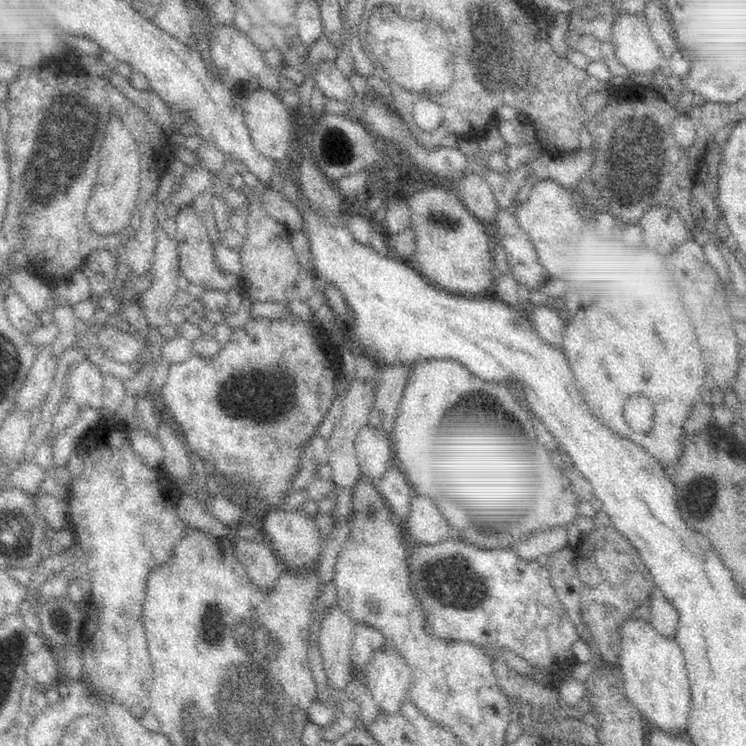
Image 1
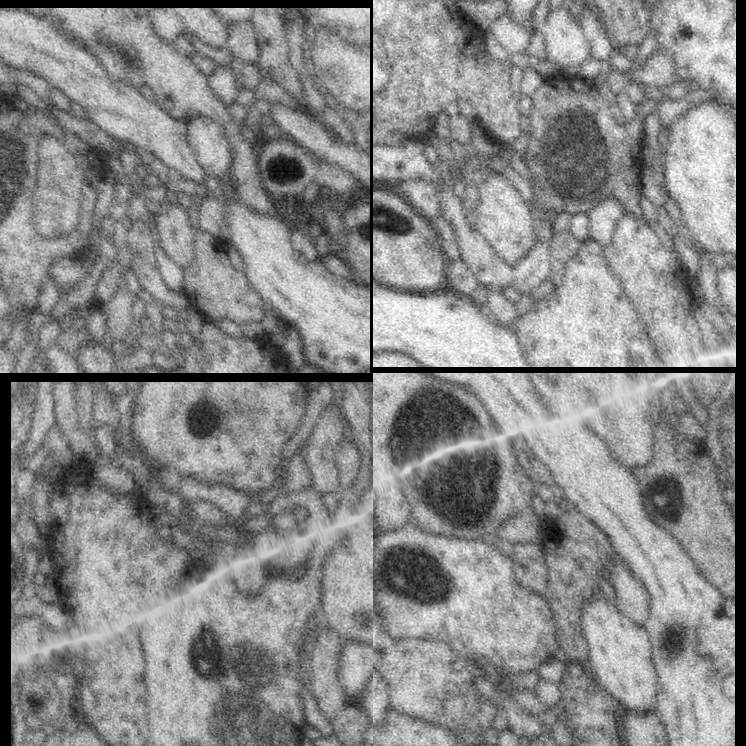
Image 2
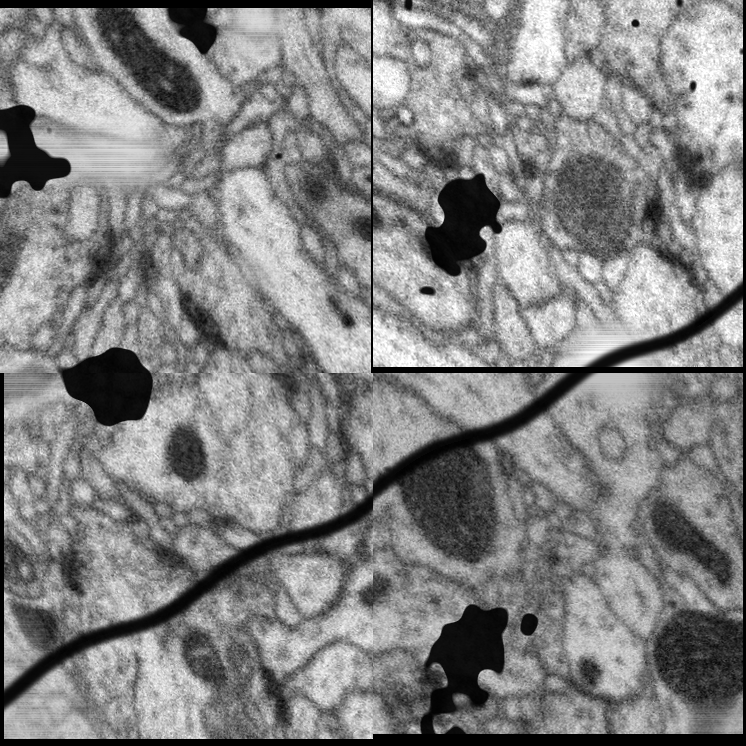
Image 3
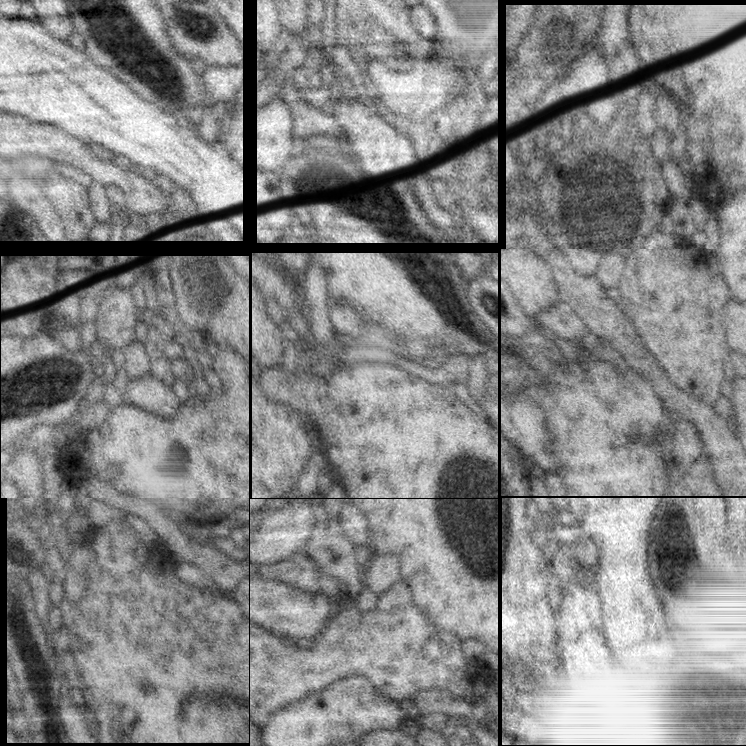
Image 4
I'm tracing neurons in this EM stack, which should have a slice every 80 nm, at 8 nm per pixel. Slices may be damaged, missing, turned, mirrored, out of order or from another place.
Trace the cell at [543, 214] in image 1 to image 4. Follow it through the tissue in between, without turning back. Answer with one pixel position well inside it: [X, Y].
[533, 286]

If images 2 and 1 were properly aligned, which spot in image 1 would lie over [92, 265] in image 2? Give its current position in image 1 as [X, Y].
[135, 261]

